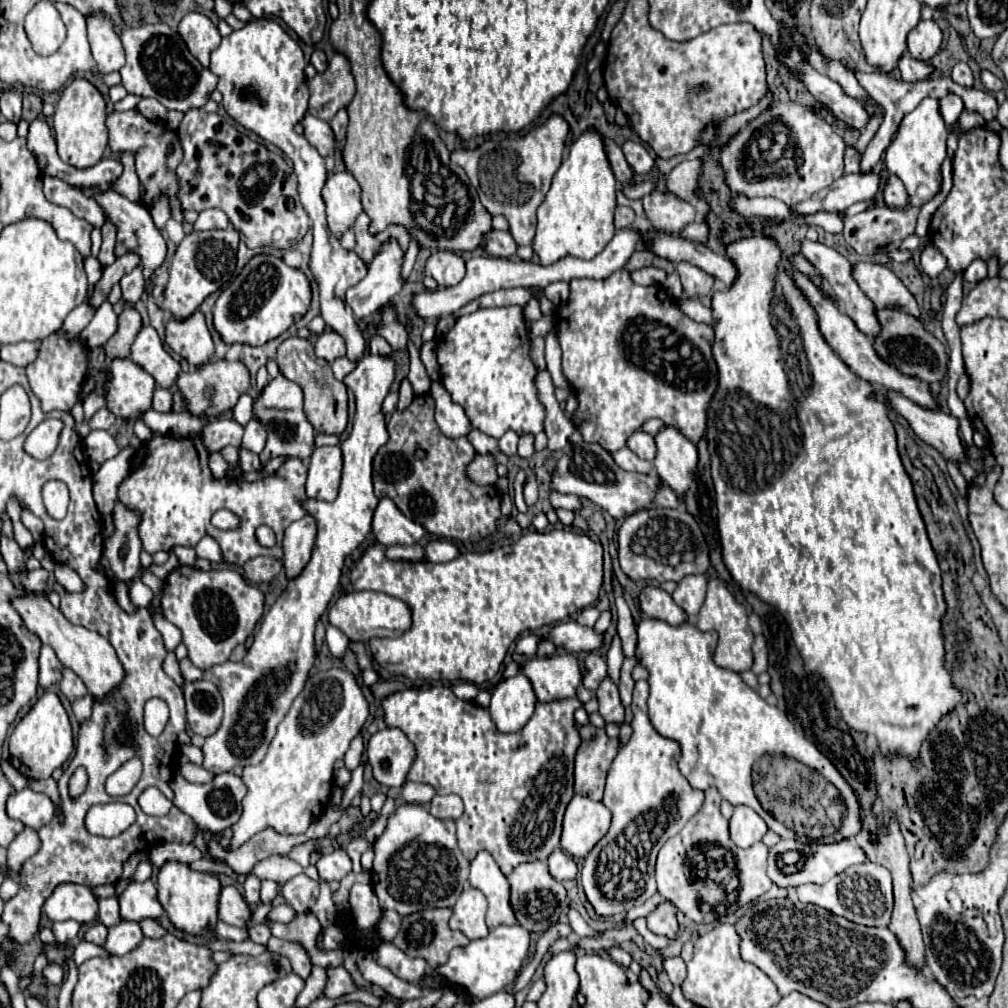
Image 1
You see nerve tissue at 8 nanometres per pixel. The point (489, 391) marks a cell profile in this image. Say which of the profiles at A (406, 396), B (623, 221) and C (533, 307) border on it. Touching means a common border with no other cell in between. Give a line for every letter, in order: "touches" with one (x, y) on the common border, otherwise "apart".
A: apart
B: apart
C: touches (523, 315)

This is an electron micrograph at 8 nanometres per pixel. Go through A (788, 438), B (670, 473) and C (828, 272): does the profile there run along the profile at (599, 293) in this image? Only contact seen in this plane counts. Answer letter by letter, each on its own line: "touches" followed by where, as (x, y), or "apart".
A: touches (717, 380)
B: touches (681, 433)
C: apart

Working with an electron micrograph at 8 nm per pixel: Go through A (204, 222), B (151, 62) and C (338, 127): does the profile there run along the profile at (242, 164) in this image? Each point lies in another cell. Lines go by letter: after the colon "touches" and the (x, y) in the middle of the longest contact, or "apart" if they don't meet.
A: touches (220, 210)
B: touches (193, 108)
C: apart

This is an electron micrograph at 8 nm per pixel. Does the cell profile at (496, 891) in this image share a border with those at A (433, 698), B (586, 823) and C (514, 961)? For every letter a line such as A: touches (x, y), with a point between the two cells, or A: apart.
A: touches (493, 857)
B: apart
C: touches (502, 924)

